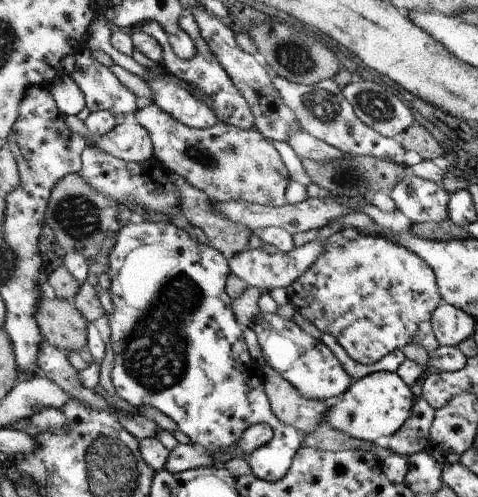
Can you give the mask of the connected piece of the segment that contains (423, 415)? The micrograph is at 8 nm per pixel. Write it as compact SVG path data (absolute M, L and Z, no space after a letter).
M423 397L419 398L401 430L389 436L388 449L405 457L426 450L432 444L429 434L435 412Z

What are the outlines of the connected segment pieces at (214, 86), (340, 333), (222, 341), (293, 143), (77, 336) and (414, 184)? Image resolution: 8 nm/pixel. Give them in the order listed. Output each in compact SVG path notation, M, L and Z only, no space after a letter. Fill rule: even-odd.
M182 16L180 18L180 28L188 33L192 38L194 46L196 46L196 56L190 56L188 60L182 60L180 56L170 46L170 38L166 36L166 31L156 21L145 21L142 31L149 34L162 46L161 67L169 75L176 76L178 80L190 84L194 90L202 92L204 96L210 98L212 108L217 113L220 123L237 126L241 129L250 130L254 128L256 117L253 115L253 109L250 108L249 101L245 99L245 95L234 84L232 77L226 72L225 67L217 56L213 53L209 45L206 44L204 37L201 35L201 28L198 26L197 20L192 16Z
M341 231L336 232L325 240L324 252L316 262L286 290L295 310L308 318L322 334L331 334L358 364L377 363L389 352L403 350L408 344L420 344L427 352L436 351L440 346L432 326L433 312L443 303L436 273L416 252L394 241L360 233L354 240L349 240Z
M143 219L138 224L126 224L119 233L107 273L111 282L109 296L114 304L114 312L108 314L108 324L112 330L109 337L114 350L111 378L116 394L132 406L158 408L176 422L193 444L204 446L210 453L234 452L246 430L254 424L268 424L273 432L270 440L250 456L241 457L260 480L282 480L307 434L278 420L267 394L262 392L262 380L258 380L262 371L248 366L253 358L248 356L244 328L234 317L231 298L224 290L224 282L231 273L226 256L212 245L188 236L174 223Z
M303 129L294 132L294 135L290 136L287 143L301 160L312 159L318 162L330 162L330 160L338 160L344 155L342 151L312 136Z
M42 295L37 322L45 341L61 351L78 352L87 346L86 320L64 299L56 297L49 300Z
M409 172L397 187L387 192L398 211L414 223L435 222L449 219L450 196L444 187L418 178Z

